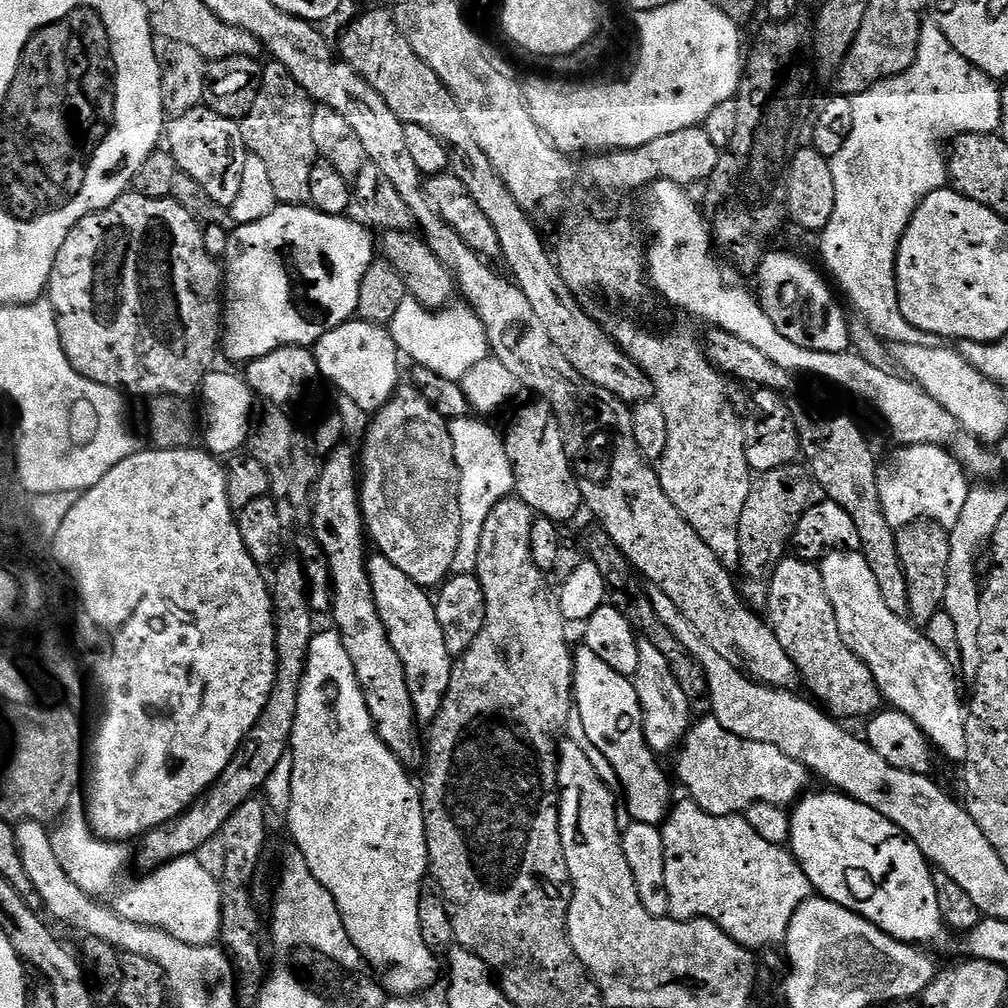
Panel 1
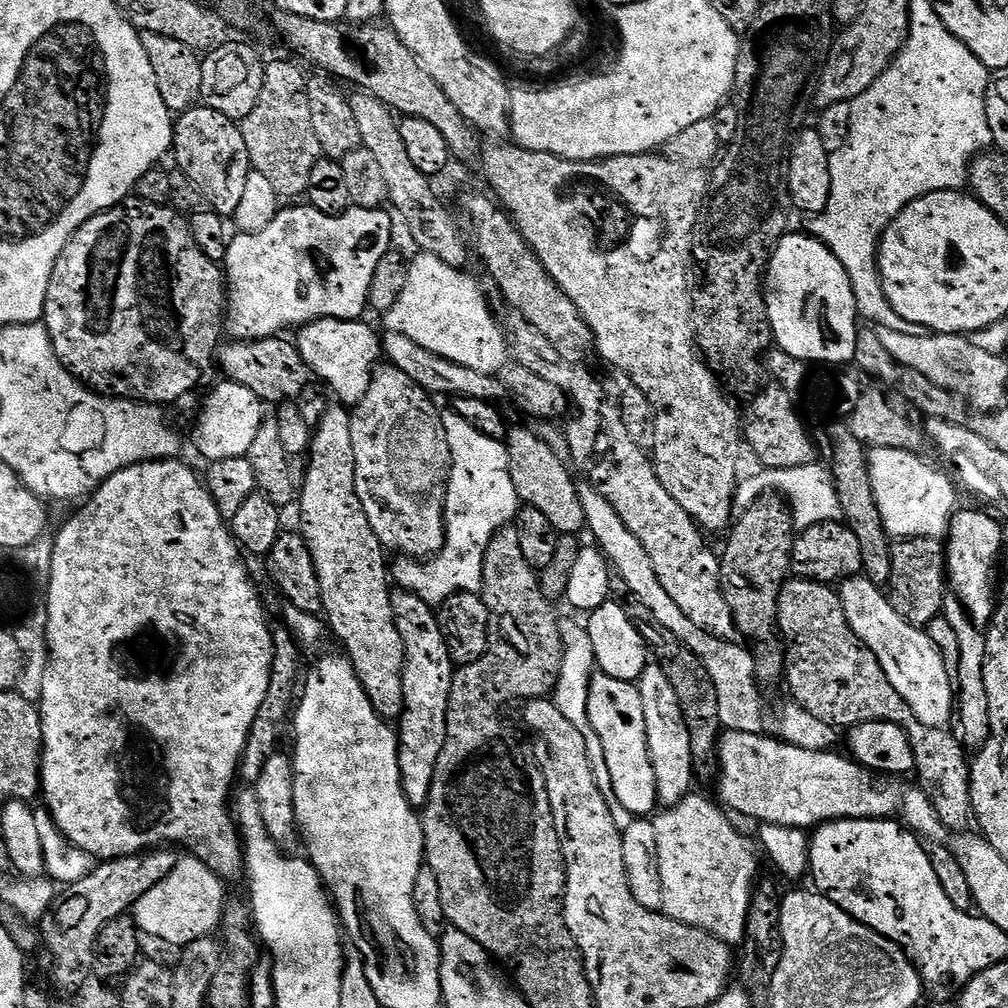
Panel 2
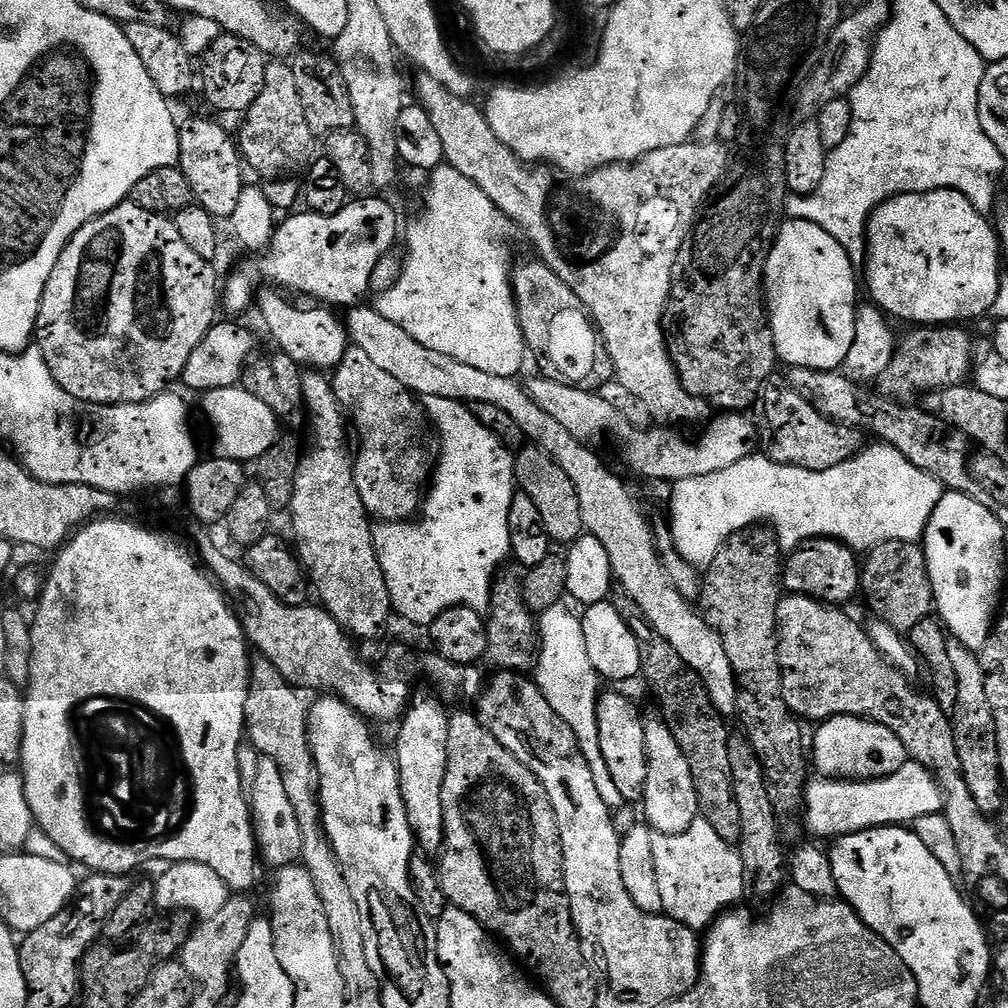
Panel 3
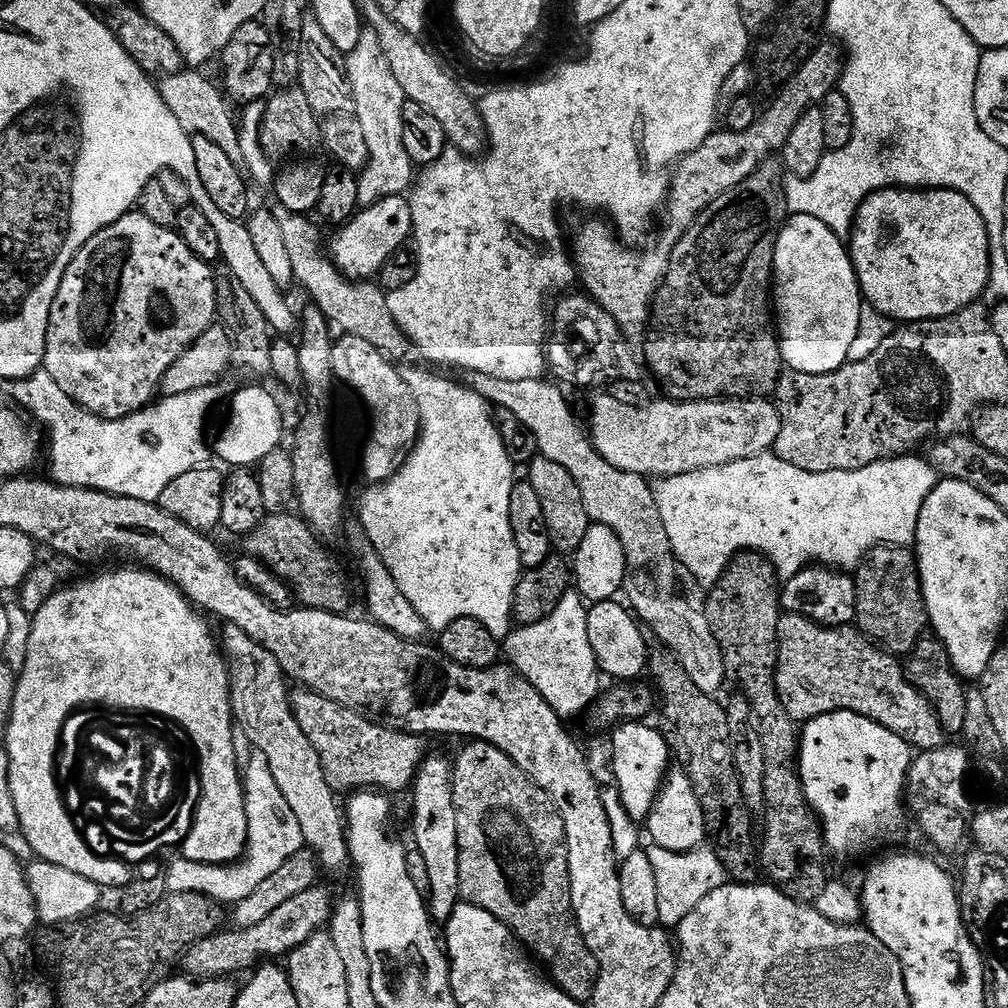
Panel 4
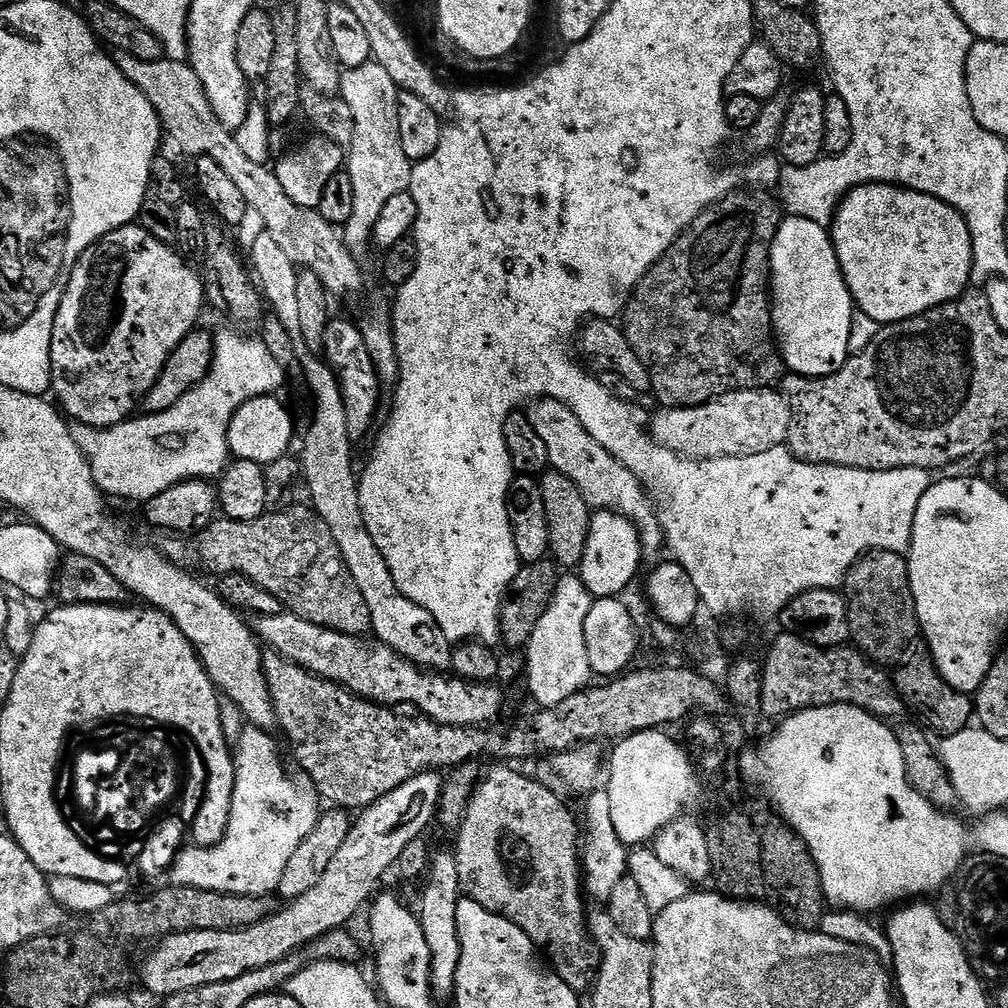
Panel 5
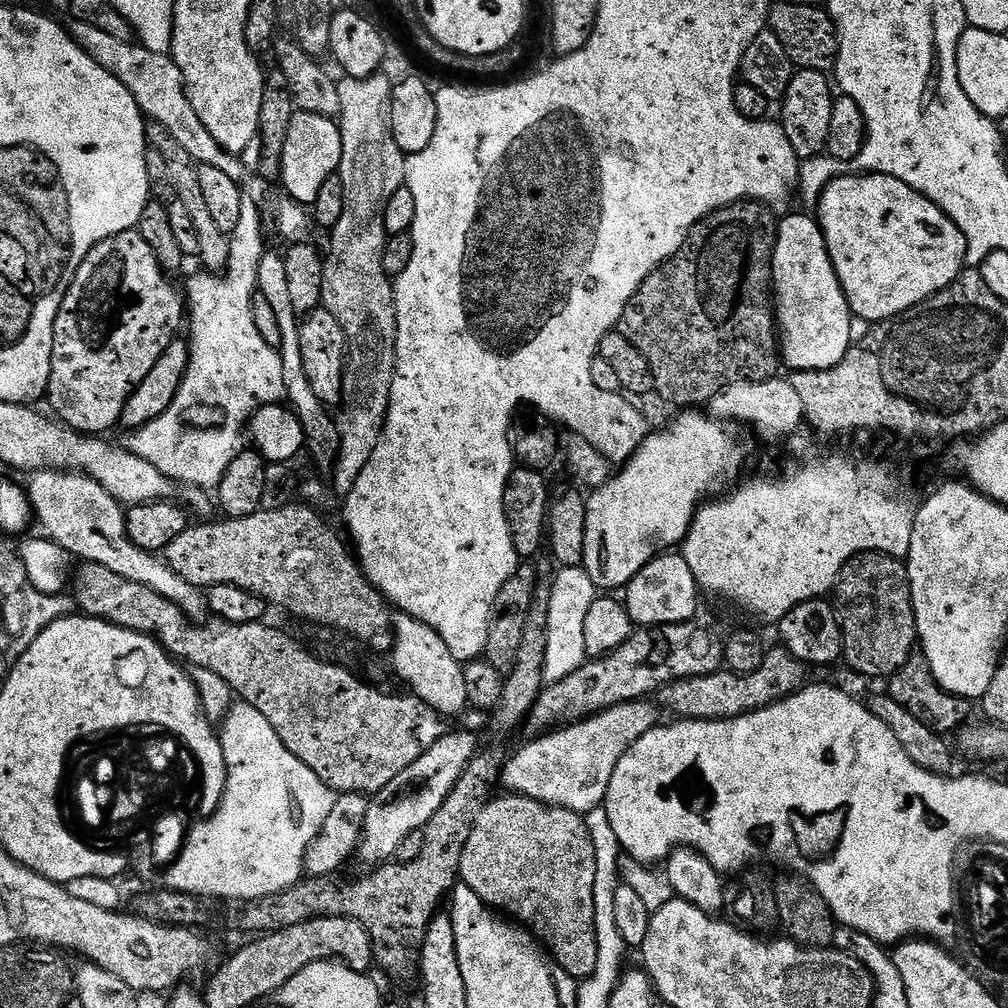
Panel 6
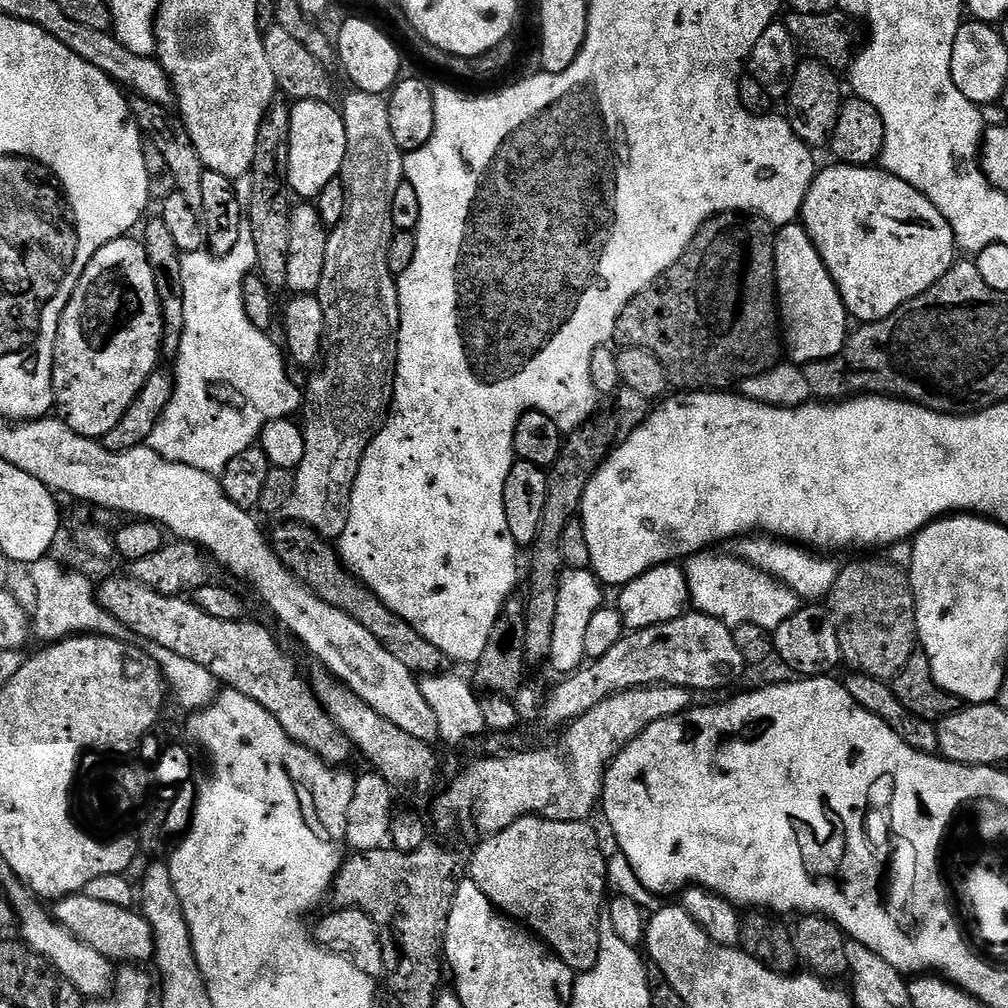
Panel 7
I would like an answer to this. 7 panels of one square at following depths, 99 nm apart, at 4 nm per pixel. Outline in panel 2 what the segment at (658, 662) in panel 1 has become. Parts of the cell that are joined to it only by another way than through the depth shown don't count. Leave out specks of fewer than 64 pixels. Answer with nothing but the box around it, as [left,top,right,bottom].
[638,662,694,805]

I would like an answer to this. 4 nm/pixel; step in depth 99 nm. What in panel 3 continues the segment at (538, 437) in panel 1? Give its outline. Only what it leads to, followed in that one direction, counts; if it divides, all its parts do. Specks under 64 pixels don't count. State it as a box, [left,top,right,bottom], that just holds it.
[514,446,585,546]

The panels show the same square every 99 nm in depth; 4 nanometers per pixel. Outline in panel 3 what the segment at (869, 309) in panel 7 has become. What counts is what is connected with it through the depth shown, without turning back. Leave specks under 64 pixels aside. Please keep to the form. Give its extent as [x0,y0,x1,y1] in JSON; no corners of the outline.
[862,188,1002,326]

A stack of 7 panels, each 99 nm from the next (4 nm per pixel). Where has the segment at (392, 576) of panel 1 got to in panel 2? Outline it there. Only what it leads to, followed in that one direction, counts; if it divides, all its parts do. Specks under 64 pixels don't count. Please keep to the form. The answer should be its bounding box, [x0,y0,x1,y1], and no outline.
[392,590,454,810]

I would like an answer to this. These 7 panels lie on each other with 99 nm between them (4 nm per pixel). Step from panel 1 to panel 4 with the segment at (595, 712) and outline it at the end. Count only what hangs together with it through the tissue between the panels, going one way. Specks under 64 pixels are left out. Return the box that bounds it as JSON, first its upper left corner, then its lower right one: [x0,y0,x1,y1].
[611,722,670,822]

